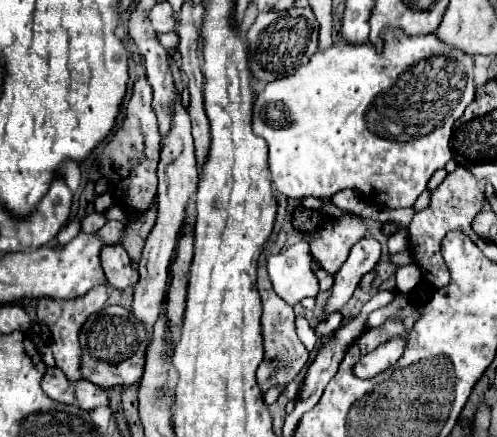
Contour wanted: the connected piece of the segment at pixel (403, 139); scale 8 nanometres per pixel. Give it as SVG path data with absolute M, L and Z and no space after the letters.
M384 28L382 30L382 40L384 48L378 52L374 44L366 42L362 46L350 44L350 42L334 42L332 48L326 48L322 52L316 52L310 56L310 60L302 66L298 66L292 74L270 82L264 92L256 94L254 102L254 132L262 136L270 148L270 158L268 166L272 172L272 182L278 192L286 194L288 198L332 198L336 192L342 190L356 190L363 197L369 197L374 204L384 206L389 209L410 208L414 206L416 198L426 190L428 180L438 168L444 168L446 162L452 158L450 150L450 140L452 140L452 130L454 122L464 114L466 106L474 100L474 76L472 76L472 66L474 58L466 56L464 52L458 52L458 48L450 48L448 44L442 44L442 40L436 38L436 34L422 34L422 36L406 36L402 28Z

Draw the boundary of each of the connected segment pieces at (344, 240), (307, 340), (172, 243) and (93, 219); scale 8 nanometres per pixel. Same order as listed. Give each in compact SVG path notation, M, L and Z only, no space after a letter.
M324 200L326 214L336 218L336 224L326 222L326 226L320 230L318 238L310 244L312 256L316 262L328 270L330 274L336 274L340 266L346 262L350 248L354 242L358 242L366 232L366 222L354 214L348 214L336 206L330 204L330 200Z
M296 318L295 320L296 331L300 340L306 347L306 349L311 352L315 349L316 342L318 342L318 338L316 338L316 334L312 329L312 326L308 324L308 320L306 318Z
M178 96L176 114L172 120L172 130L162 142L162 154L160 154L160 164L158 164L158 220L156 220L156 226L152 228L152 232L146 240L144 252L142 252L142 260L138 266L140 282L134 288L134 302L132 302L134 316L146 324L150 334L152 334L152 326L160 314L162 296L164 296L166 278L168 278L170 256L176 248L180 226L186 220L184 208L188 204L188 198L196 190L196 180L198 180L198 164L194 158L194 144L192 144L192 134L190 134L190 116L188 116L186 108L180 104L180 96Z
M92 212L88 214L84 220L82 220L82 230L88 232L88 234L94 234L98 232L104 224L106 224L106 212Z

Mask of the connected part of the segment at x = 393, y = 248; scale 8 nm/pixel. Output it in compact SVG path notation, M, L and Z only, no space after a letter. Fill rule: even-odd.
M398 230L396 234L392 234L388 238L388 256L400 252L400 250L408 250L408 236L406 230Z

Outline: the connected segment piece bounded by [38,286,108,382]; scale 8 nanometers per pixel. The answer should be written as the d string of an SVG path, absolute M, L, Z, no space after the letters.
M106 286L92 288L86 296L76 298L76 300L50 300L50 298L40 298L38 300L38 326L40 326L40 336L42 340L52 348L56 366L66 374L70 382L82 380L82 348L80 348L80 330L82 324L88 320L92 312L100 312L104 308L104 302L108 298Z

